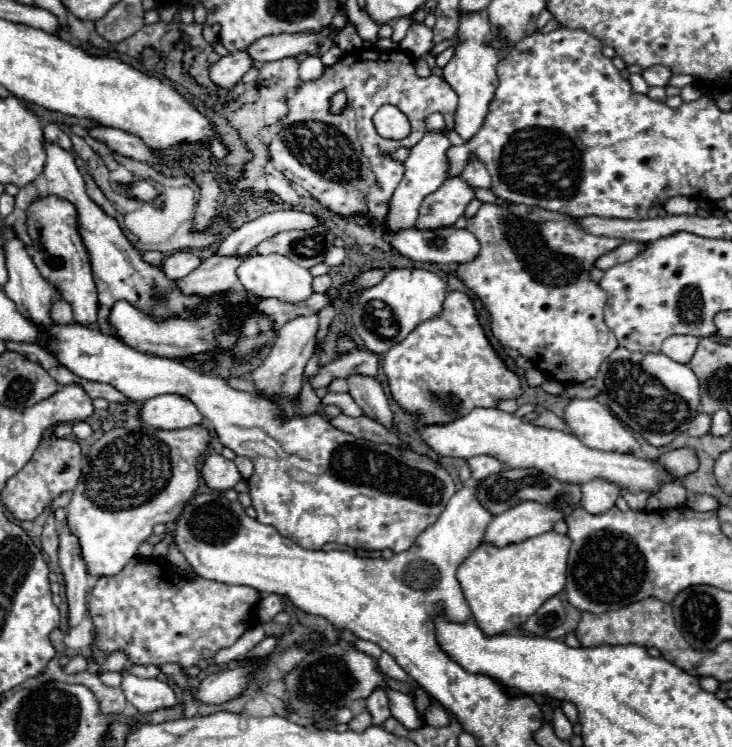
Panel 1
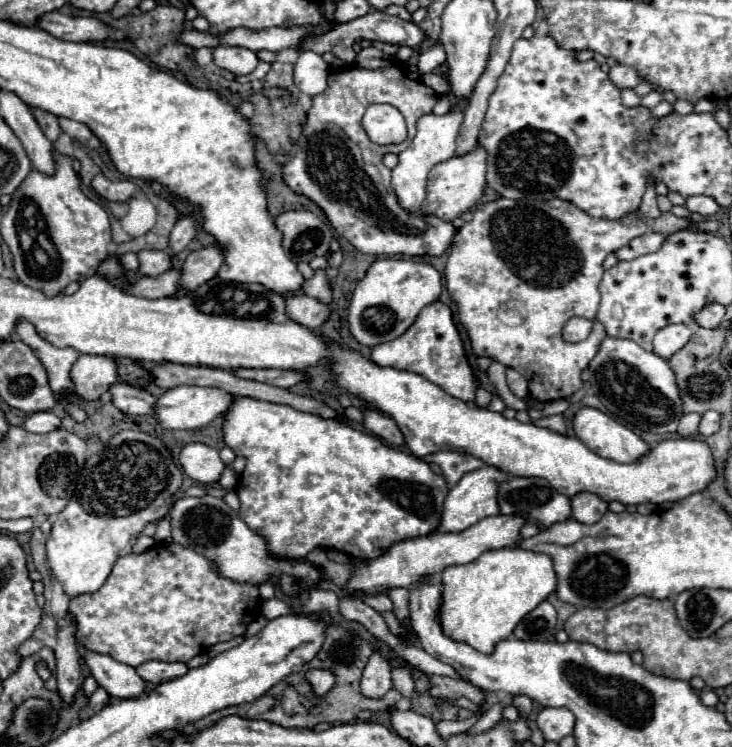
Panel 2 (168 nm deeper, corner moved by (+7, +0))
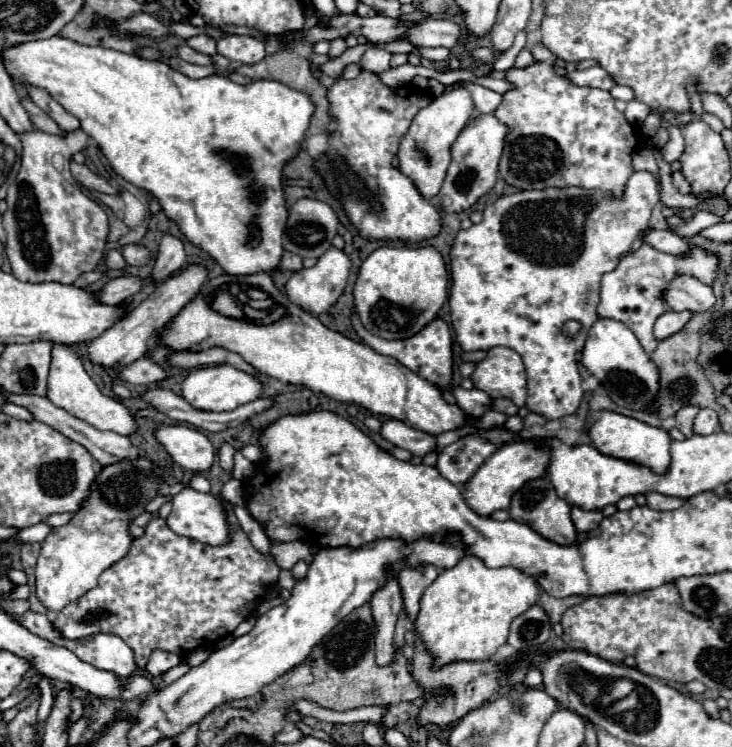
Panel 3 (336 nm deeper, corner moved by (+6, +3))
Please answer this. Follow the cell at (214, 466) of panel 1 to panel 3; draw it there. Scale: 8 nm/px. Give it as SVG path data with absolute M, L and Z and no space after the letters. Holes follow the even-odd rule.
M158 425L154 429L156 441L168 455L194 473L204 473L214 463L214 447L206 435L186 425Z

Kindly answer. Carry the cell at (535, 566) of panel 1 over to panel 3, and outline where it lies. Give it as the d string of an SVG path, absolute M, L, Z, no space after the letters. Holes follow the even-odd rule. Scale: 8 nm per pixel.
M462 557L452 569L442 569L420 597L420 613L412 631L432 655L432 669L454 661L484 661L508 639L510 623L538 601L536 577L516 567L488 569L478 557Z

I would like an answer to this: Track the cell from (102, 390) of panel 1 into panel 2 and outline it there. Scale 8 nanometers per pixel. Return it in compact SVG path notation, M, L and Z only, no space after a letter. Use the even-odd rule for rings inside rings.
M117 382L113 390L109 390L113 396L113 406L119 408L127 416L139 416L139 414L151 414L155 396L143 388L135 388L123 382Z

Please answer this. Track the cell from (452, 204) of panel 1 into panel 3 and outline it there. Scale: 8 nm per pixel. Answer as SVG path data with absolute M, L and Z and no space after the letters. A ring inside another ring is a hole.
M494 113L478 115L464 127L464 131L460 133L460 137L456 139L456 143L452 147L452 163L448 167L442 189L436 195L438 209L442 209L446 213L466 211L484 193L488 193L494 187L494 183L498 179L498 163L502 157L506 135L508 135L508 127L504 123L500 123Z

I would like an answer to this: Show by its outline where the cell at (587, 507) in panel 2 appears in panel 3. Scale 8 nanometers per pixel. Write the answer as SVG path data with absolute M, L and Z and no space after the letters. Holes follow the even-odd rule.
M572 507L572 523L580 533L594 531L594 527L598 527L602 519L602 511L582 511L578 507Z

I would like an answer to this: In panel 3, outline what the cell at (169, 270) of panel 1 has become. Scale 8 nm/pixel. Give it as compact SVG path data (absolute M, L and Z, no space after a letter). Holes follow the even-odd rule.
M124 245L120 251L122 251L122 257L126 259L126 263L132 267L140 267L148 261L148 249L142 245Z

